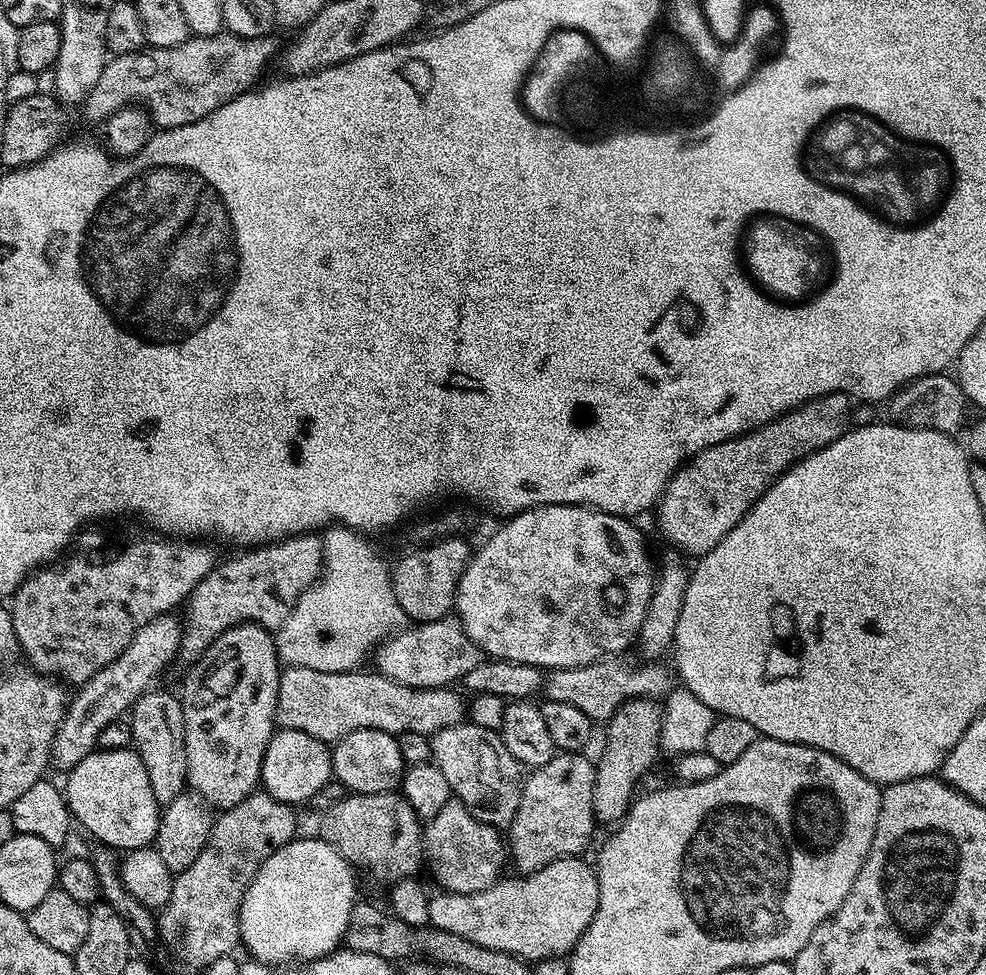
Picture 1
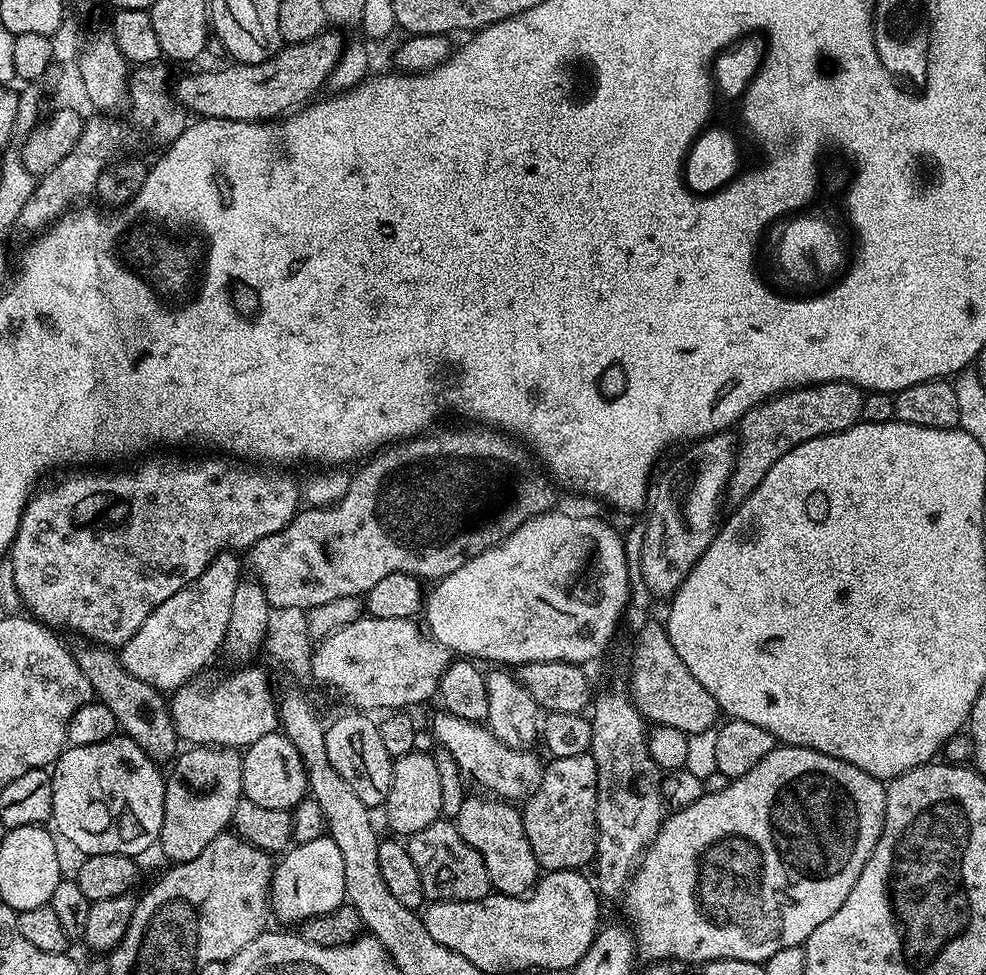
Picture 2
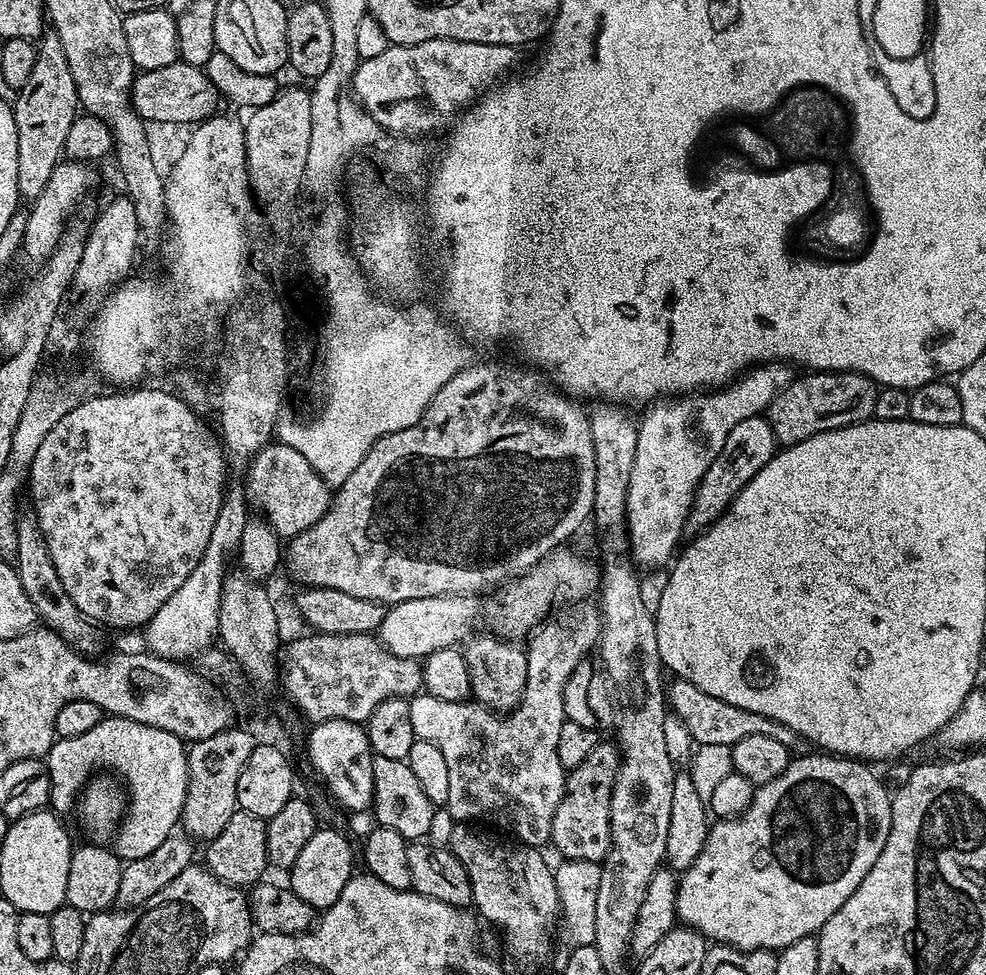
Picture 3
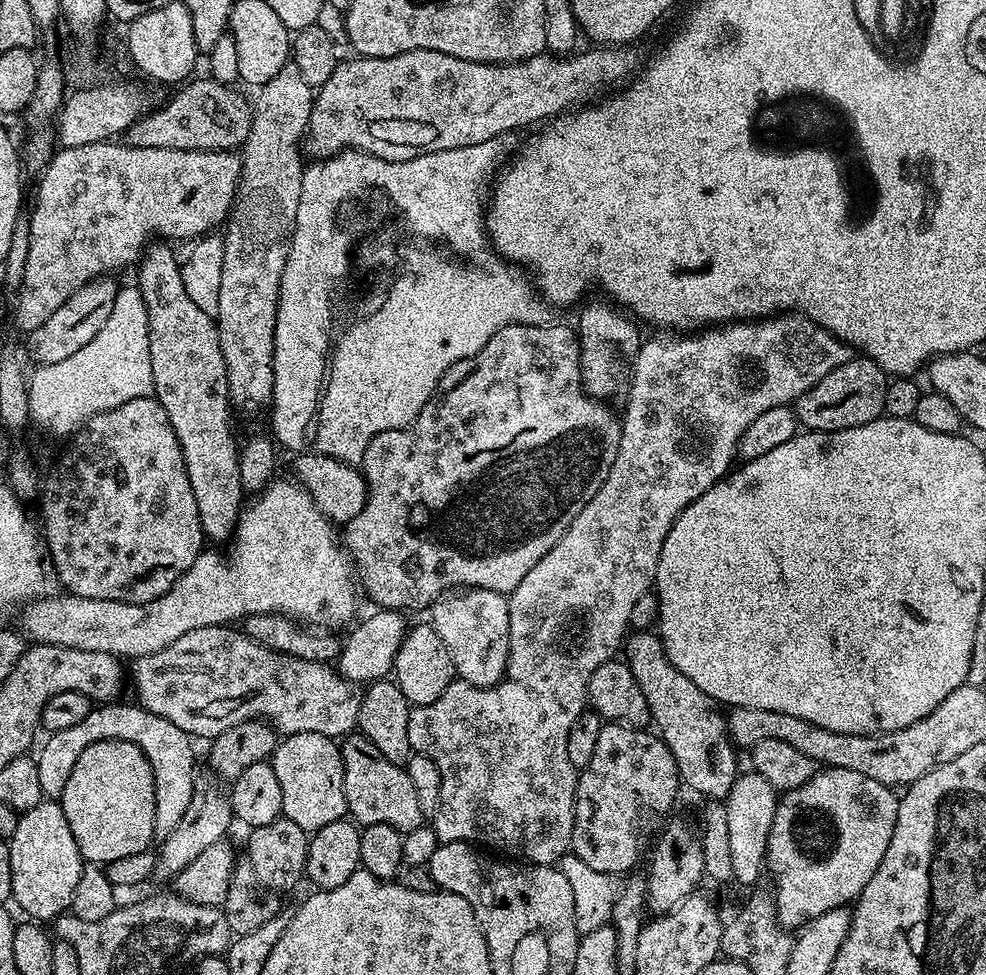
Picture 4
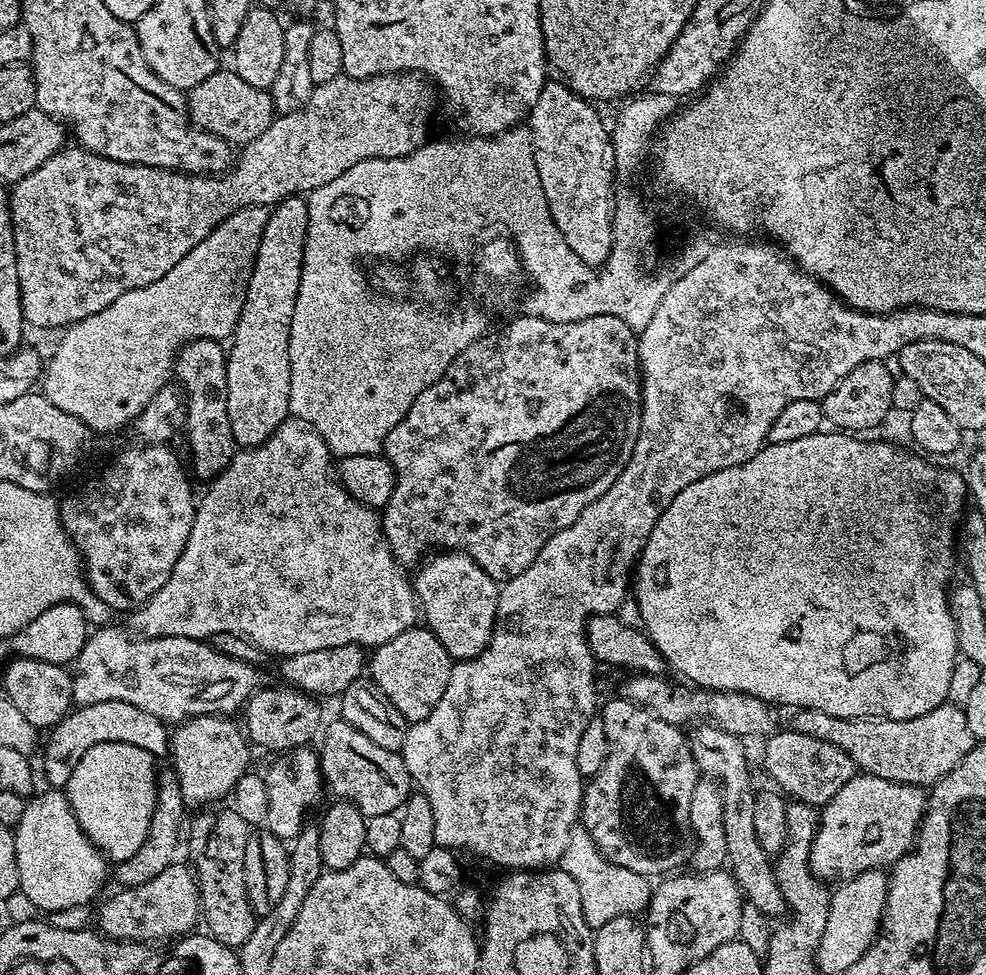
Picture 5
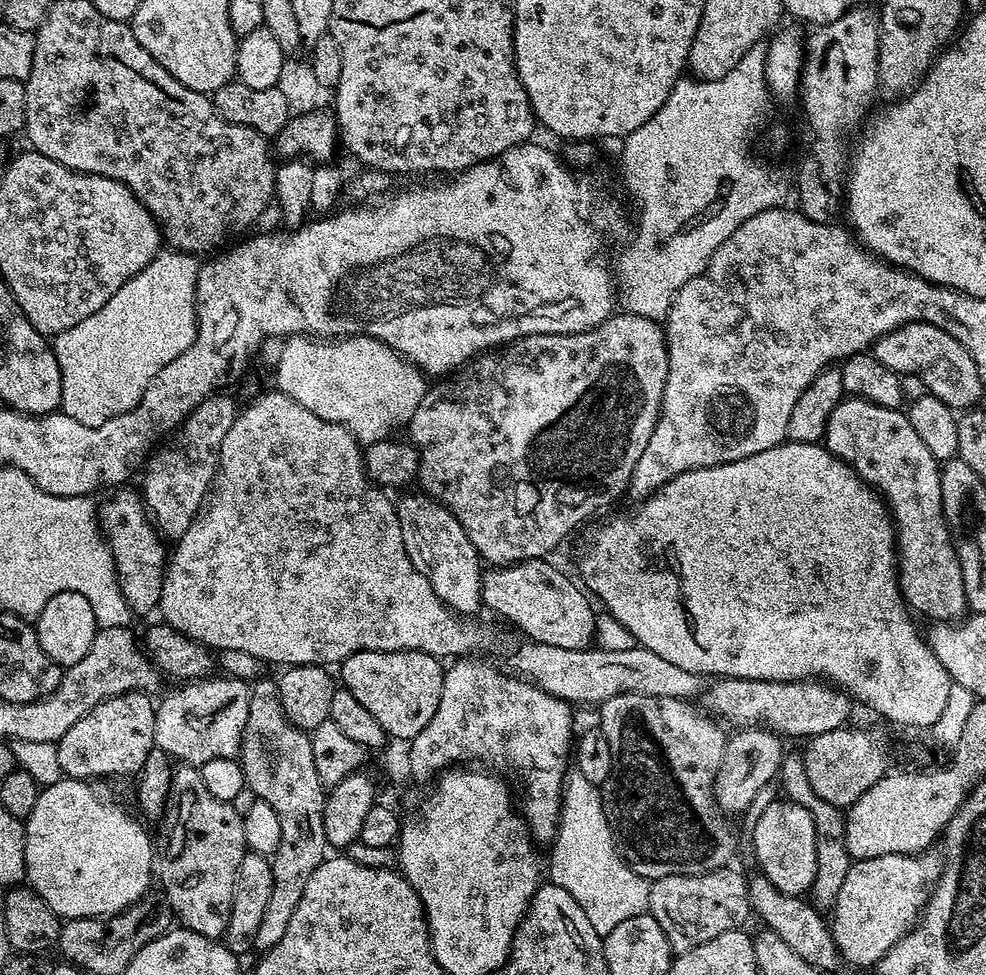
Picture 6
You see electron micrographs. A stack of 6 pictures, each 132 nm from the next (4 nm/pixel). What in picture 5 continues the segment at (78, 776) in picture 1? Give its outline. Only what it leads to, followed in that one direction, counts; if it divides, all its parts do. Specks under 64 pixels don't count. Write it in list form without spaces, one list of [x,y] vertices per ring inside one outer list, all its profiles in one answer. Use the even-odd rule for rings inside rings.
[[[94,702],[73,707],[61,724],[47,733],[48,745],[44,748],[44,776],[51,787],[64,790],[74,771],[74,766],[86,750],[95,743],[124,742],[148,750],[155,758],[169,755],[170,728],[165,721],[130,706],[130,702]]]

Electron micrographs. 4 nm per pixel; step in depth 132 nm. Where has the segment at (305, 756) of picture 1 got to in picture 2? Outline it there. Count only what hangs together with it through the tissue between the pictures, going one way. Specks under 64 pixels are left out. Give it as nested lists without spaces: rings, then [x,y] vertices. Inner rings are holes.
[[[281,731],[271,732],[252,743],[242,756],[243,797],[270,809],[291,810],[297,806],[308,789],[308,775],[301,755]]]

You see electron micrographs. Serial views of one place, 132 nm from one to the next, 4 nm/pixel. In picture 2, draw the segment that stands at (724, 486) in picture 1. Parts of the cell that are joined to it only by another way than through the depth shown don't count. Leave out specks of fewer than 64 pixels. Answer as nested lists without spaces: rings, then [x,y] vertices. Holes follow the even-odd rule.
[[[839,380],[811,388],[793,388],[790,392],[781,392],[779,396],[751,408],[742,421],[744,440],[742,436],[738,444],[736,467],[728,482],[727,499],[739,502],[748,497],[762,482],[762,478],[766,478],[770,466],[774,466],[782,454],[794,450],[794,446],[802,446],[802,442],[829,436],[861,423],[864,397],[865,393],[855,384]]]

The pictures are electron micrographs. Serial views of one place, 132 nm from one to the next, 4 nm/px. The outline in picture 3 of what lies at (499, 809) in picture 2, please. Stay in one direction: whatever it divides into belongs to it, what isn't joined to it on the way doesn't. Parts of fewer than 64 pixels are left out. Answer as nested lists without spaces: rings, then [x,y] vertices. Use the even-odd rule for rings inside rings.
[[[456,822],[447,845],[466,870],[475,911],[490,923],[500,924],[504,944],[514,959],[546,959],[552,952],[552,944],[554,948],[554,933],[560,919],[553,865],[544,861],[544,852],[539,847],[519,842],[503,844],[479,830],[484,831],[468,822]]]

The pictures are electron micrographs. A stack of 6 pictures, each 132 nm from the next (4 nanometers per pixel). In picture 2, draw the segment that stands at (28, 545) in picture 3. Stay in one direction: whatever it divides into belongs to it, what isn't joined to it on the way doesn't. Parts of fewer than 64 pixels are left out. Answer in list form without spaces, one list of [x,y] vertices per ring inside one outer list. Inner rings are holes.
[[[80,642],[73,649],[73,656],[79,669],[90,681],[93,693],[99,703],[109,706],[121,731],[130,739],[138,742],[148,757],[156,763],[164,764],[171,761],[179,751],[180,739],[173,724],[169,703],[165,695],[144,680],[127,672],[119,655],[104,645]]]

